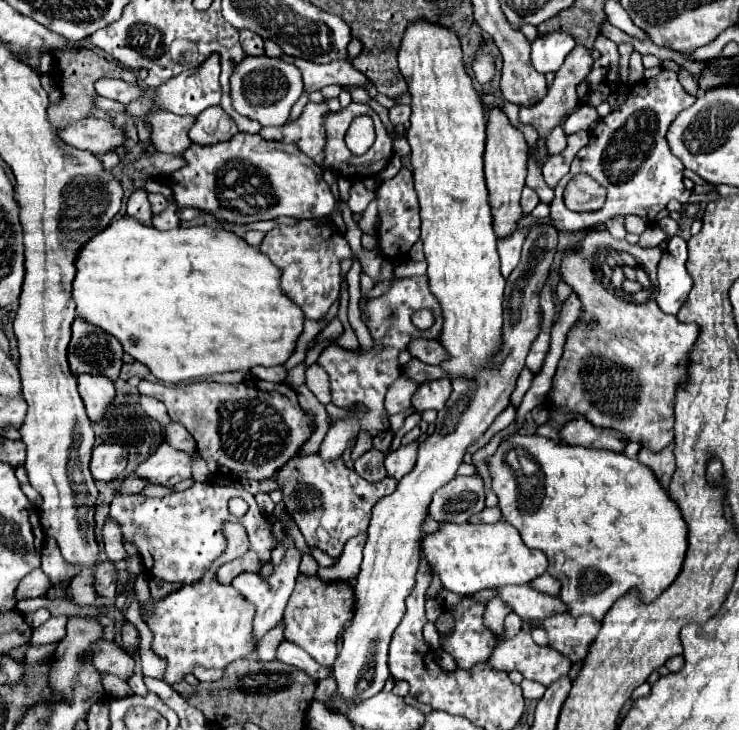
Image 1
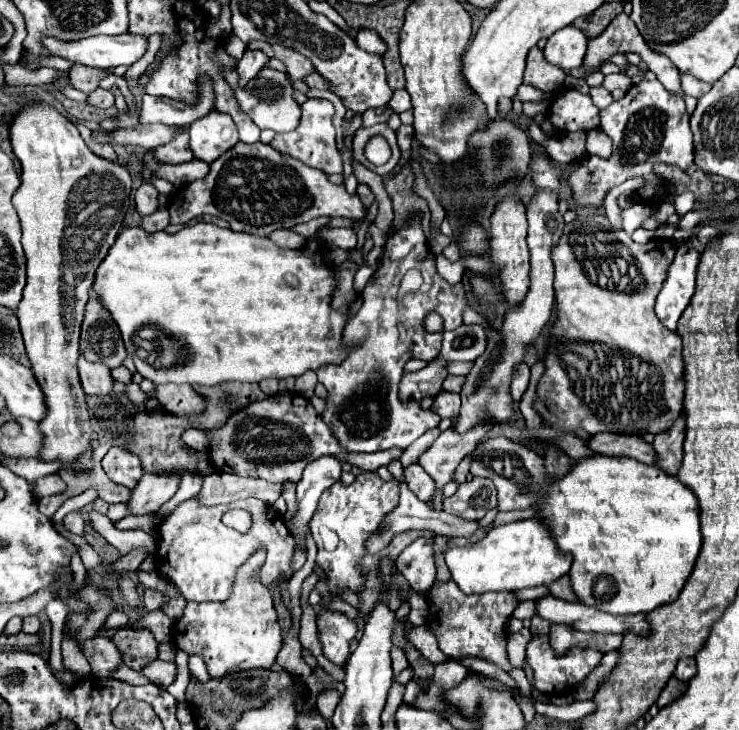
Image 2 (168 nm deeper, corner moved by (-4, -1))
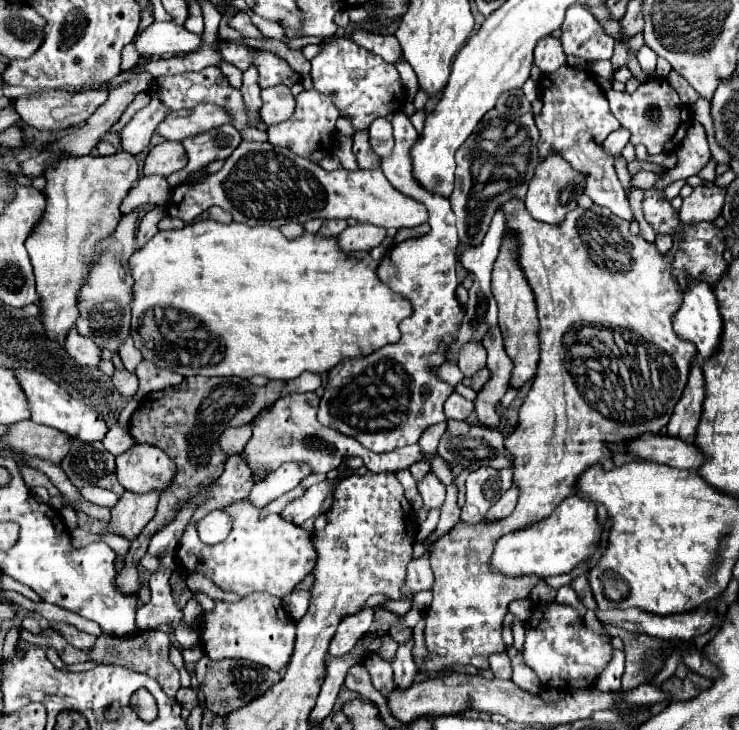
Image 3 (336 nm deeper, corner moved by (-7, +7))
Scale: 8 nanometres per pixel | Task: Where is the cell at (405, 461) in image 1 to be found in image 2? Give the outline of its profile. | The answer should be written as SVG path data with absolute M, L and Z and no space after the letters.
M414 462L412 466L406 466L404 468L404 480L406 480L408 488L422 502L426 502L432 496L432 492L434 492L434 480L432 480L432 476L418 462Z

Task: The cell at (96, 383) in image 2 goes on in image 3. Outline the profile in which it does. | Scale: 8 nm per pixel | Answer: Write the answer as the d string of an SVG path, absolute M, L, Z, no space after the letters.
M71 326L71 330L67 332L67 338L63 342L63 348L81 366L97 368L99 362L101 362L101 350L95 346L95 342L91 342L91 338L83 338L81 334L77 334L75 326Z

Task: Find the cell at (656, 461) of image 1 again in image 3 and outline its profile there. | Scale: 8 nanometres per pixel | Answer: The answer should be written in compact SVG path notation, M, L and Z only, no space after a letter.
M695 358L689 372L689 382L683 390L681 400L677 402L673 416L667 424L669 436L677 436L681 440L693 442L697 436L697 426L701 420L703 410L703 398L705 398L705 386L703 386L703 370L699 360Z

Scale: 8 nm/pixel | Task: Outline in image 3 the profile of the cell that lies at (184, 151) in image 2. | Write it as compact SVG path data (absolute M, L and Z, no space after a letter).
M163 142L157 144L145 158L145 168L143 174L159 174L159 176L171 176L173 172L181 170L187 166L183 146L179 142Z

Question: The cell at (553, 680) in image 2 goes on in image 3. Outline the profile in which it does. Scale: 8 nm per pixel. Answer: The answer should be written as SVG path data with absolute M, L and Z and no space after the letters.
M535 604L531 616L525 620L523 662L537 674L545 688L589 688L597 682L613 658L613 648L605 634L593 632L585 626L583 616L565 604Z

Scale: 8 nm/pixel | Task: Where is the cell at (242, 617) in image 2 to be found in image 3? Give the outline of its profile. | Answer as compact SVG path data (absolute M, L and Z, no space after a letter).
M253 592L247 594L245 598L241 598L235 604L227 604L227 602L219 602L215 600L215 610L205 614L205 628L201 634L203 646L205 646L205 654L211 660L223 660L223 658L243 658L243 660L251 660L257 664L263 664L275 672L281 672L287 668L291 654L293 654L293 646L295 646L295 620L283 610L283 602L277 596L271 596L267 592Z

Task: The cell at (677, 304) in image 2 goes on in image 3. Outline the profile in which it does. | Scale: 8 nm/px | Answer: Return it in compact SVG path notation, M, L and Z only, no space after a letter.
M689 282L689 288L683 292L683 302L679 306L679 312L675 312L675 320L673 320L673 328L675 332L683 338L695 344L697 354L703 360L709 360L711 356L715 356L719 352L721 346L721 326L723 326L723 318L719 312L719 304L715 294L711 292L711 288L705 282Z

